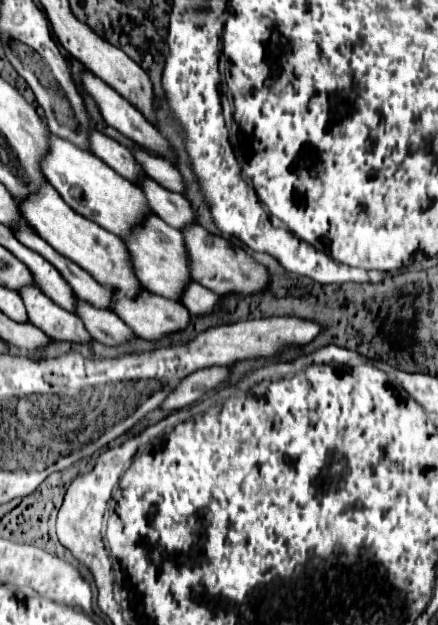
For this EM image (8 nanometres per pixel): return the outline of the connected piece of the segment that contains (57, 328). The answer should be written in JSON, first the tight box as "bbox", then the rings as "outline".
{"bbox":[18,286,92,342],"outline":[[[28,286],[18,294],[24,300],[24,306],[28,310],[28,320],[50,338],[70,340],[70,342],[92,340],[90,334],[84,330],[82,320],[76,318],[72,312],[60,308],[58,304],[48,302],[44,292],[38,286]]]}

